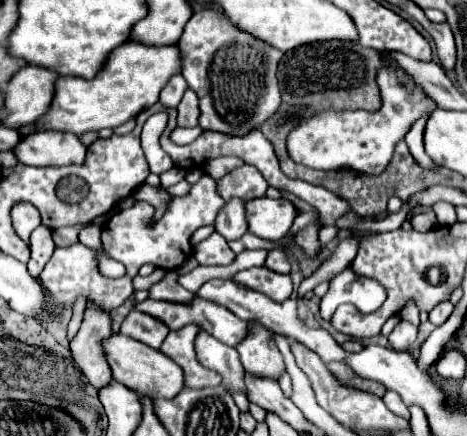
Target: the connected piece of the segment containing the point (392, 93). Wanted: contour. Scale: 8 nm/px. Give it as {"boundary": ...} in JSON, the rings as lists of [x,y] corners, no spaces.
{"boundary":[[[385,58],[381,72],[377,72],[377,86],[381,90],[381,108],[375,112],[323,110],[307,120],[301,120],[287,136],[289,156],[297,164],[325,172],[355,170],[365,176],[381,174],[389,166],[397,142],[405,138],[405,134],[421,116],[433,112],[437,104],[391,58]]]}

